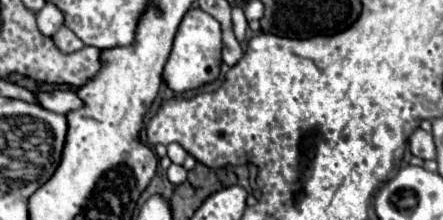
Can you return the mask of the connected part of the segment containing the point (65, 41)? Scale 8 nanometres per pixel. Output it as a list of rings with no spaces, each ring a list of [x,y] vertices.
[[[62,27],[60,31],[56,31],[56,35],[52,37],[54,45],[62,51],[62,53],[74,53],[78,49],[84,47],[84,43],[68,29],[68,27]]]

